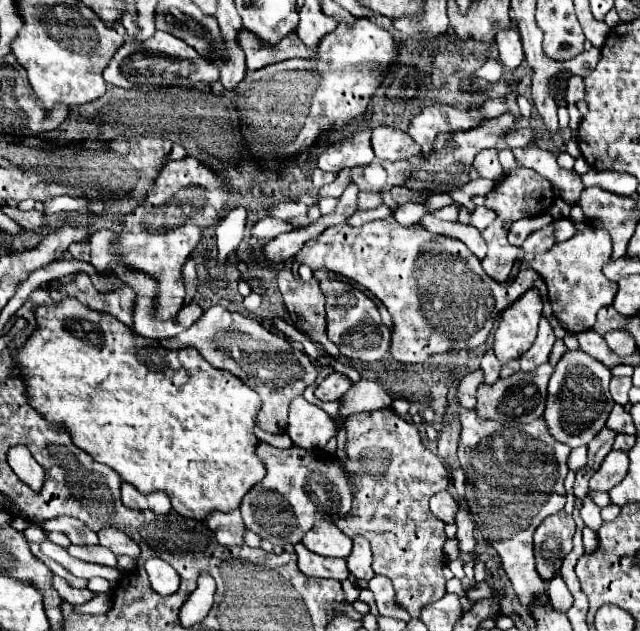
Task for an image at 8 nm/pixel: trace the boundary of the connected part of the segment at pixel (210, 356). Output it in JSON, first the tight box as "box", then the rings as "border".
{"box":[161,306,317,432],"border":[[[213,306],[209,308],[191,328],[181,332],[179,336],[161,342],[161,346],[169,350],[177,348],[195,348],[207,362],[211,362],[215,368],[223,368],[233,372],[237,378],[241,378],[245,384],[249,384],[259,396],[261,396],[261,410],[255,416],[255,424],[265,432],[283,432],[287,428],[287,410],[295,396],[303,394],[307,386],[311,386],[317,378],[317,368],[309,360],[307,354],[289,348],[279,352],[257,352],[249,348],[249,338],[245,334],[233,332],[233,328],[225,326],[225,320],[237,320],[237,314],[233,318],[233,312]]]}

